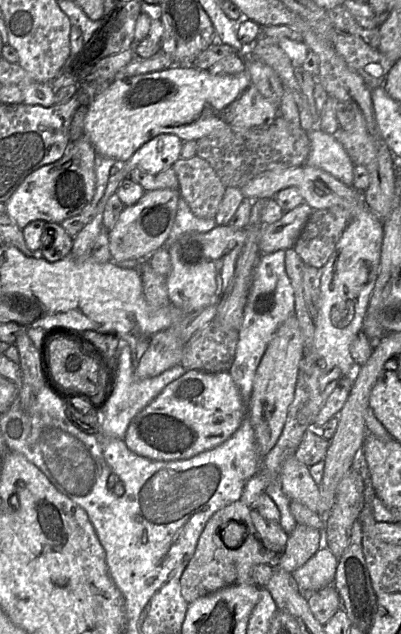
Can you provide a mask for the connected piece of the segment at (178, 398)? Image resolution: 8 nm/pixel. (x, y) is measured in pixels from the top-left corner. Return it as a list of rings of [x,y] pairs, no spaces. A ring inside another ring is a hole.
[[[189,369],[132,419],[124,442],[133,453],[150,460],[189,459],[228,440],[244,415],[242,398],[229,372]]]

